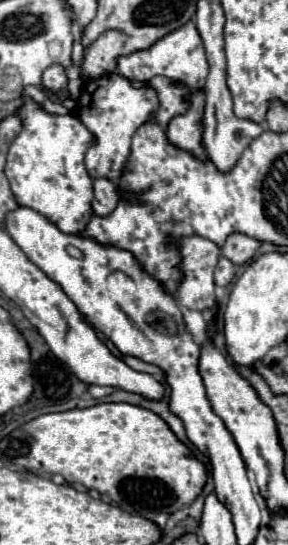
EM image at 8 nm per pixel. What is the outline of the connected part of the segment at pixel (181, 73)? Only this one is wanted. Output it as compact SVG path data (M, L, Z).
M190 21L186 25L182 25L180 29L168 33L166 37L162 37L160 41L156 41L150 49L146 51L136 51L132 55L120 57L118 61L118 69L120 75L124 75L126 79L138 79L138 81L150 81L156 75L164 75L164 77L172 77L176 81L184 81L188 87L192 89L202 89L204 81L208 77L208 61L204 55L204 45L200 41L198 29L196 25Z

